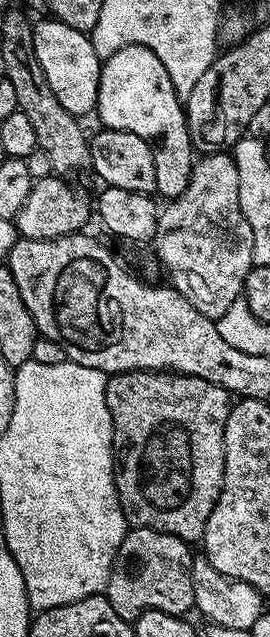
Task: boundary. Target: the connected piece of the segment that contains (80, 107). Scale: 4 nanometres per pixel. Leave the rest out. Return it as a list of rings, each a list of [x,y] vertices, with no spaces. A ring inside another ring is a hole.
[[[53,19],[45,20],[34,21],[36,59],[48,79],[48,87],[52,87],[64,111],[79,119],[85,118],[85,113],[93,114],[98,107],[103,58],[96,55],[96,47],[92,47],[87,34],[68,27],[68,23],[60,23]]]

